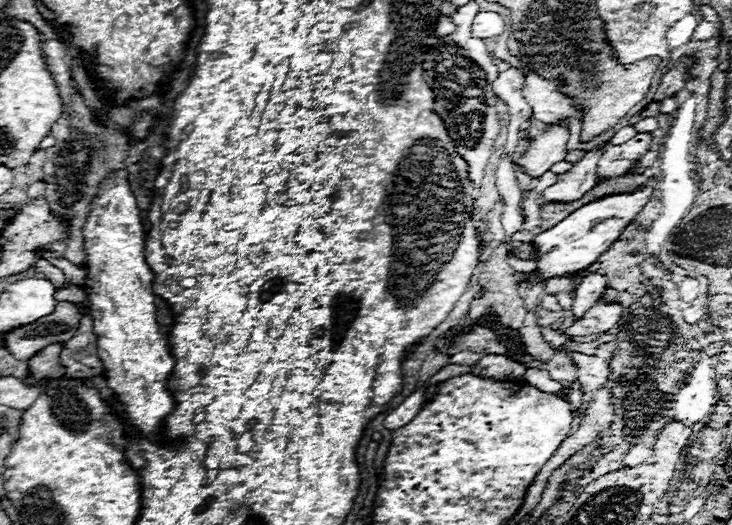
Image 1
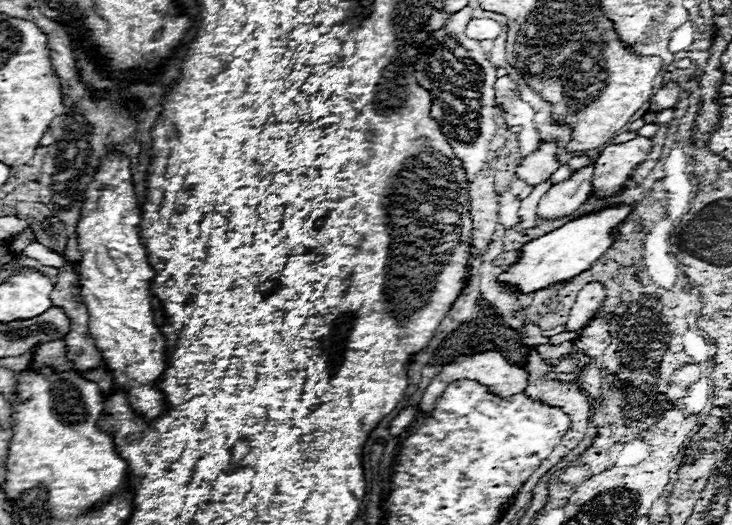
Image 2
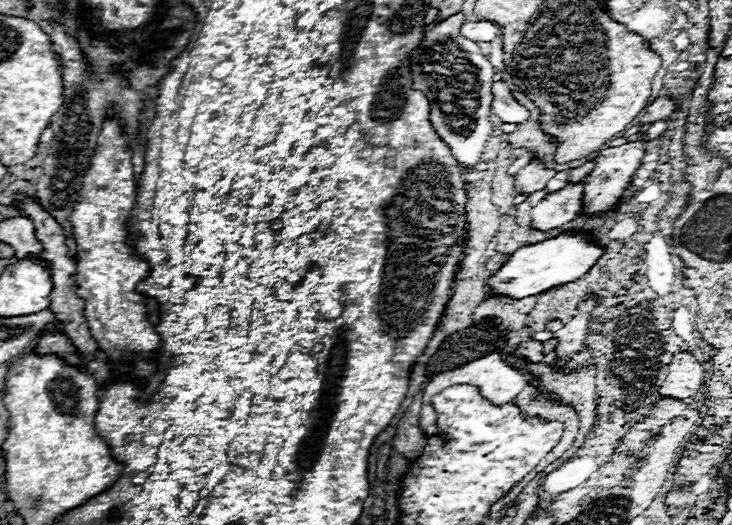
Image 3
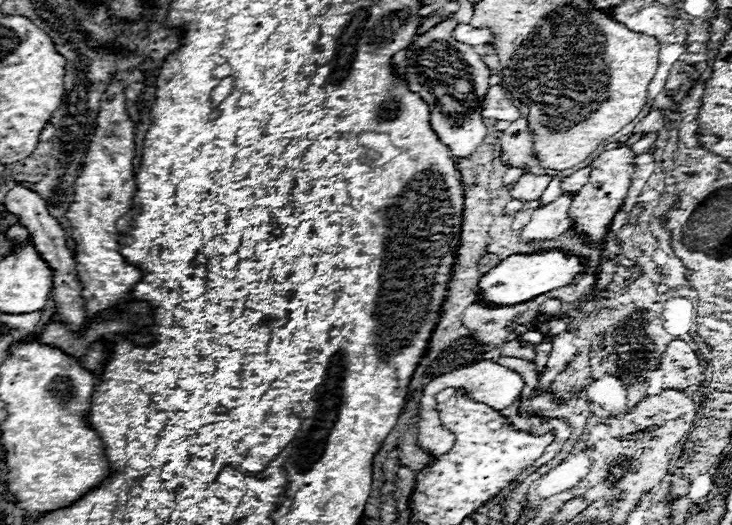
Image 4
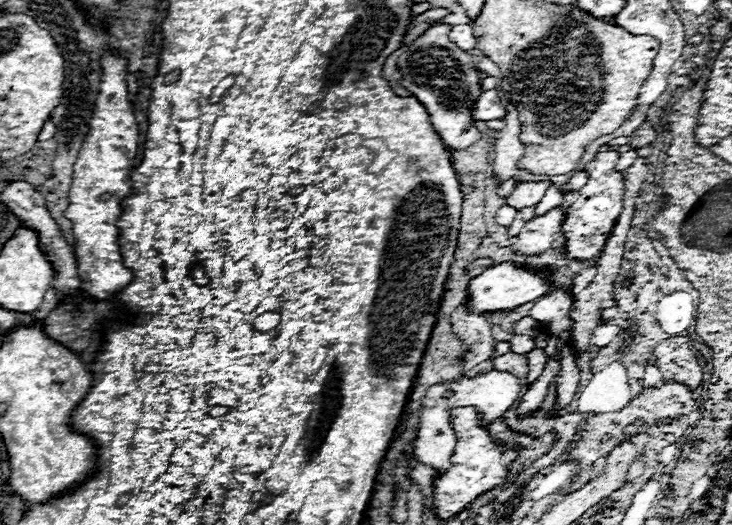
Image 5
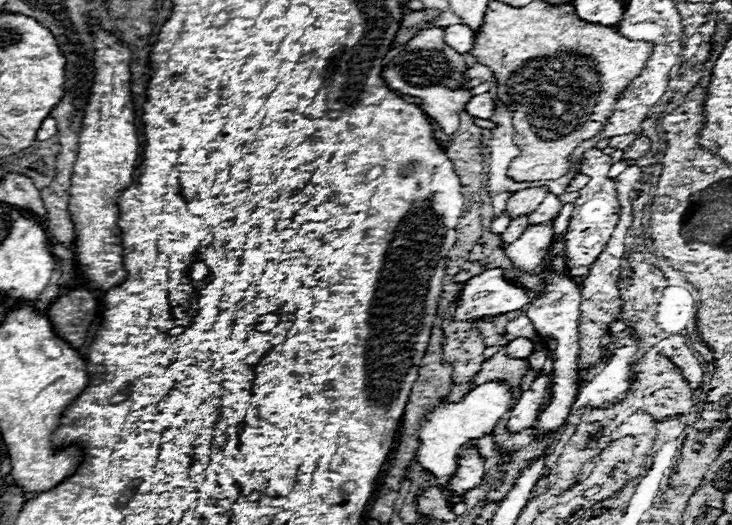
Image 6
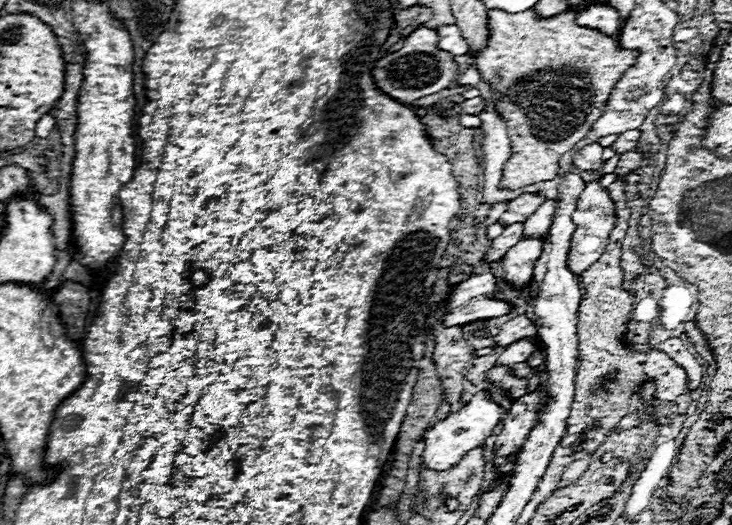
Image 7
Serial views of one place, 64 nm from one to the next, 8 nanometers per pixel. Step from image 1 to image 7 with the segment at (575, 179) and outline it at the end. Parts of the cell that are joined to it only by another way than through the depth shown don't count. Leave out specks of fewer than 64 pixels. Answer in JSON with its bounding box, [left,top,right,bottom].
[504,238,546,286]

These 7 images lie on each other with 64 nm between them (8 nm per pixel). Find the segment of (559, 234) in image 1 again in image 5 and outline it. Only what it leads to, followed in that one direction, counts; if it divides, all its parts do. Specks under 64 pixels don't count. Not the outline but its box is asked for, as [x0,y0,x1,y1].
[468,262,552,312]

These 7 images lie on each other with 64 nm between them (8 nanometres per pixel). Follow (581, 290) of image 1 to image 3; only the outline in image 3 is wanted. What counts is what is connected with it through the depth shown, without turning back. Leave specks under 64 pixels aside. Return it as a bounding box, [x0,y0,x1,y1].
[554,296,598,362]

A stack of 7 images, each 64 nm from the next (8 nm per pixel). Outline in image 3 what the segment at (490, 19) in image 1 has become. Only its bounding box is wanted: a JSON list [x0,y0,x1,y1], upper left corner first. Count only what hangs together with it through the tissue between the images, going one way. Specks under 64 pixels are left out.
[462,22,502,42]

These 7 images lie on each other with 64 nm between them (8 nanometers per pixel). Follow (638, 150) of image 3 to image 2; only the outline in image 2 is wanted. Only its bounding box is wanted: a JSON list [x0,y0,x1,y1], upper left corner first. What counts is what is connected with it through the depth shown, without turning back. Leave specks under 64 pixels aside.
[592,136,652,196]

